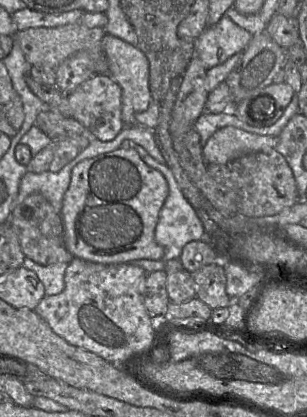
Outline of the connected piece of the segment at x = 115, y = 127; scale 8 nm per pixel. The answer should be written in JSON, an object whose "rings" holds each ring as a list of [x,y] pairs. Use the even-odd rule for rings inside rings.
{"rings":[[[108,73],[92,76],[66,95],[70,107],[69,117],[86,127],[91,138],[103,142],[111,141],[124,128],[121,117],[122,88]]]}

